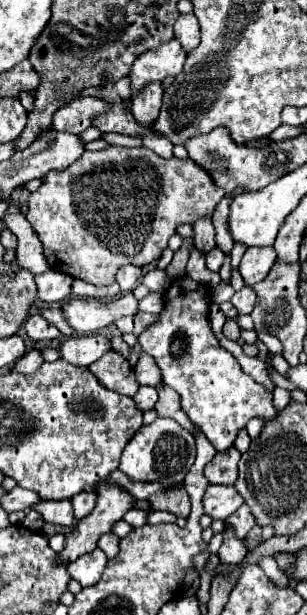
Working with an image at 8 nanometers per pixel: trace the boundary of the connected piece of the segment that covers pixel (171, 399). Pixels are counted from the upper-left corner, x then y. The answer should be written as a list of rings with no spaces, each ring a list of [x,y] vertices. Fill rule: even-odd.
[[[160,382],[160,388],[156,388],[158,390],[158,402],[156,402],[156,412],[158,412],[158,416],[164,416],[164,418],[172,418],[172,420],[176,420],[180,426],[184,426],[184,428],[188,428],[192,434],[194,434],[194,426],[192,426],[192,422],[188,420],[188,416],[182,412],[182,408],[180,408],[180,396],[170,388],[170,386],[164,386],[162,382]]]

